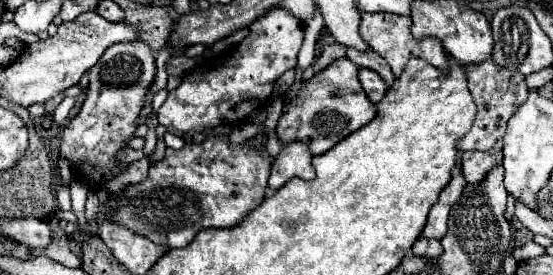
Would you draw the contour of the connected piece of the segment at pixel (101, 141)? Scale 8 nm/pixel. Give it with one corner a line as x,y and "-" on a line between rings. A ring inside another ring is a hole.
141,40
133,44
115,44
105,50
101,60
89,70
91,80
85,102
79,114
65,126
61,156
65,156
75,170
75,180
89,186
103,186
121,172
127,164
117,162
117,152
129,148
127,140
137,130
137,118
145,104
145,96
155,80
155,58
149,46

